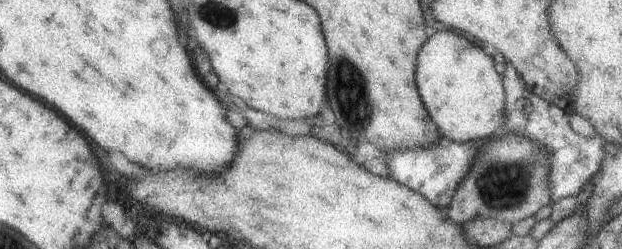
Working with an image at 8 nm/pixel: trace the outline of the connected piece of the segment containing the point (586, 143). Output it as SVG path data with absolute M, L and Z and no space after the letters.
M504 64L502 86L504 88L503 132L518 134L522 138L530 138L538 144L542 142L542 146L546 148L548 158L550 158L548 186L550 186L551 202L556 202L556 200L566 198L566 196L574 196L576 192L591 182L592 175L596 174L600 168L602 158L606 154L603 149L606 140L598 134L594 134L592 138L576 134L568 124L568 111L536 96L522 82L520 74L514 70L511 64Z

